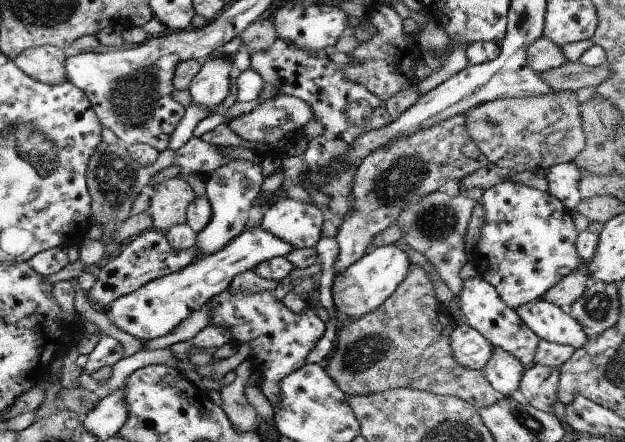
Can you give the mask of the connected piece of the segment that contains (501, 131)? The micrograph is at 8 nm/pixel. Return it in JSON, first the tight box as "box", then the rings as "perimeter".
{"box":[464,91,585,171],"perimeter":[[[553,91],[537,97],[499,98],[482,103],[465,114],[464,130],[489,164],[511,171],[537,171],[557,163],[573,162],[585,145],[580,104],[573,91]]]}

